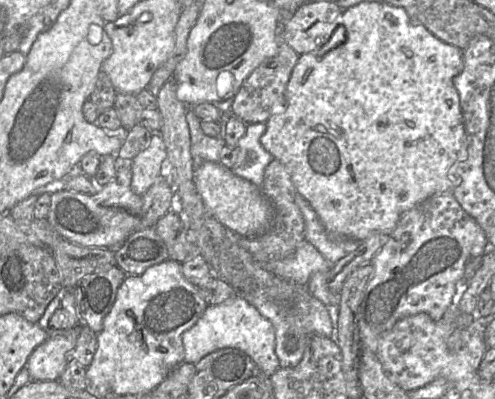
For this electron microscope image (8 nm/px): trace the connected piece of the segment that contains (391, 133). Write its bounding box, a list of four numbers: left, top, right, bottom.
[260,1,466,242]

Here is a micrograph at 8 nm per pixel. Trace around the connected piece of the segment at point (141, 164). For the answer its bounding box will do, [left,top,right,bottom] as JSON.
[131,133,167,195]

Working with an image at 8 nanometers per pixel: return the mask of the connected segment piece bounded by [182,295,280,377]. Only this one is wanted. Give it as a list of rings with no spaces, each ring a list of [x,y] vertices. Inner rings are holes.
[[[235,295],[224,302],[208,306],[196,323],[182,335],[184,361],[196,364],[203,357],[218,349],[232,347],[247,353],[255,362],[258,373],[270,377],[279,368],[275,353],[275,331],[272,323],[241,295]]]

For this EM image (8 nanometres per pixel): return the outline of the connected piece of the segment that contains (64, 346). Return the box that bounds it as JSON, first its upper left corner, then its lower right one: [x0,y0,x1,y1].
[25,336,76,381]

